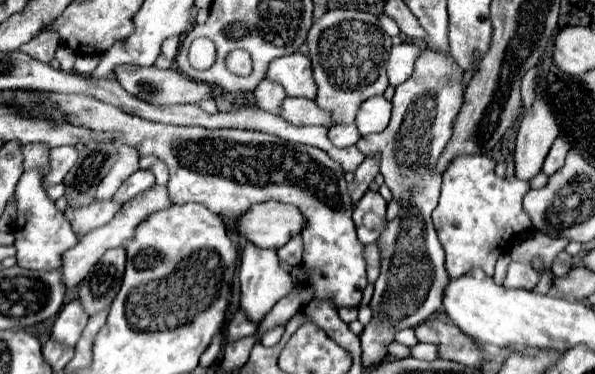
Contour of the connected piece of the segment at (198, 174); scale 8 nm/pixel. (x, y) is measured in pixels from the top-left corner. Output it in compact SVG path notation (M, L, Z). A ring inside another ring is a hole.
M38 92L38 102L46 110L58 110L72 126L84 126L92 132L116 132L118 138L114 140L116 146L130 146L138 150L140 156L156 156L166 162L170 168L168 192L174 204L188 204L198 202L206 204L214 214L238 218L244 214L252 204L278 200L284 204L296 206L306 224L302 230L304 252L302 252L302 266L308 268L306 284L314 290L314 298L318 300L332 300L336 308L342 306L358 306L362 300L362 290L366 288L366 260L364 260L364 244L356 238L354 222L352 222L352 200L348 194L348 186L344 180L344 170L338 162L328 158L322 150L314 146L302 146L296 142L286 142L278 136L254 132L254 130L208 130L198 126L174 126L174 124L160 124L152 120L144 120L124 110L96 100L94 96L86 94L58 94L58 92Z

